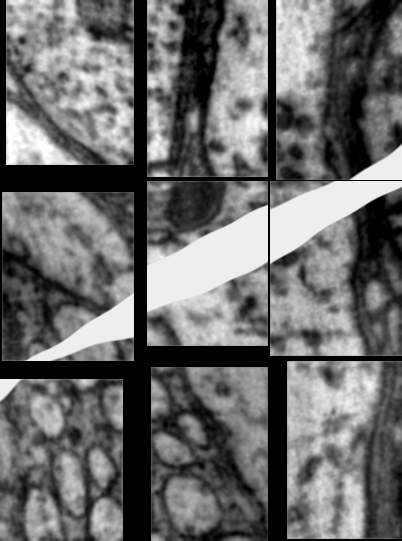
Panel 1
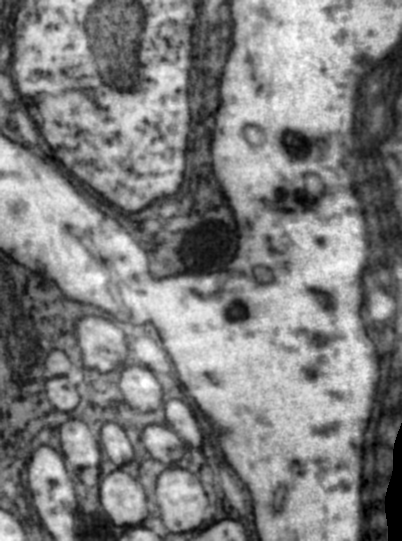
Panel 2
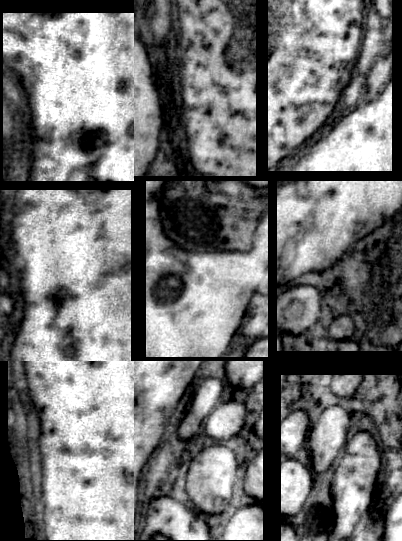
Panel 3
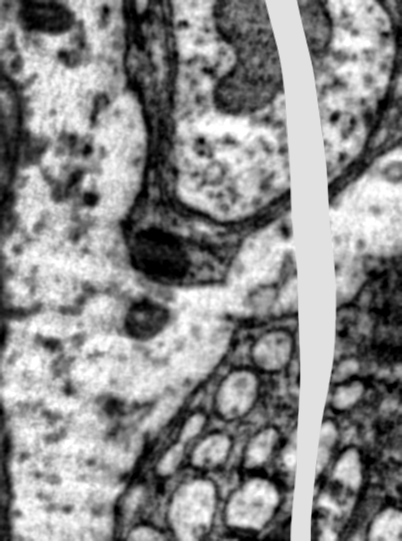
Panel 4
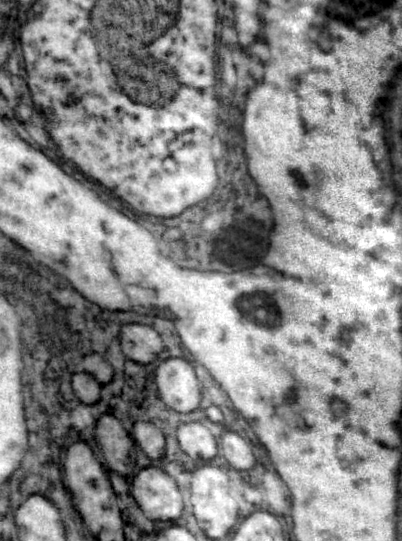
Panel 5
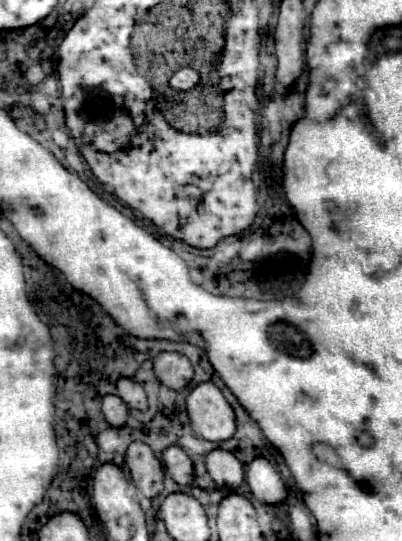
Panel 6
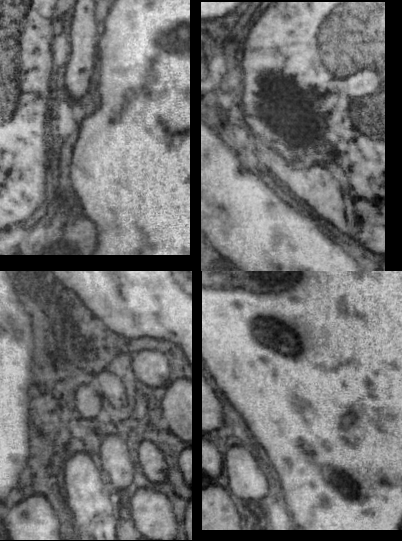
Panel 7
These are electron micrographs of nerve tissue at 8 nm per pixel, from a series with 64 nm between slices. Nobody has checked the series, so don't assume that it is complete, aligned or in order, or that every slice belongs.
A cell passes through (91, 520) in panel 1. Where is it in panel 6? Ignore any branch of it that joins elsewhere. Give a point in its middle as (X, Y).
(186, 521)

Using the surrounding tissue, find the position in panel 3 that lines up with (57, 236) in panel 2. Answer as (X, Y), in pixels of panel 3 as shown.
(342, 201)

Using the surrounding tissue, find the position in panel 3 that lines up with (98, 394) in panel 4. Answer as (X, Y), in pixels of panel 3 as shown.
(123, 367)

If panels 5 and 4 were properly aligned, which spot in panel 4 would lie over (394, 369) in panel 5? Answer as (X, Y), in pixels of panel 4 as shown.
(8, 385)

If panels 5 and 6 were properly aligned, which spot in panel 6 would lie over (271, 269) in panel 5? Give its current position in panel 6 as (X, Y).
(304, 300)

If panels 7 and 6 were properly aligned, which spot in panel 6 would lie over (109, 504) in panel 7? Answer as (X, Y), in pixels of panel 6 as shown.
(141, 509)

